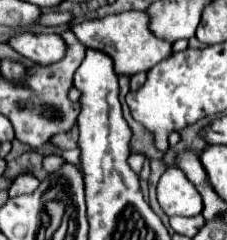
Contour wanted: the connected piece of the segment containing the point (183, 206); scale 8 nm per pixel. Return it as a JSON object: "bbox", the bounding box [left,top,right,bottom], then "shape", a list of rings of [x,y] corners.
{"bbox":[157,167,203,217],"shape":[[[167,167],[167,171],[161,175],[157,185],[157,201],[169,217],[193,217],[203,211],[201,195],[193,187],[193,183],[187,181],[187,177],[175,167]]]}

